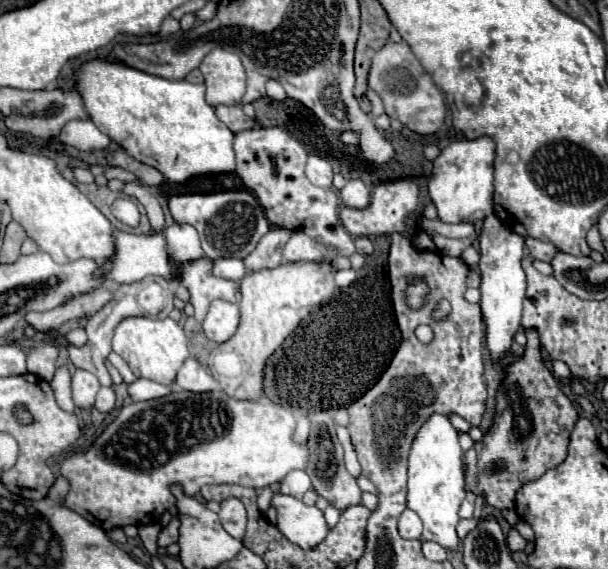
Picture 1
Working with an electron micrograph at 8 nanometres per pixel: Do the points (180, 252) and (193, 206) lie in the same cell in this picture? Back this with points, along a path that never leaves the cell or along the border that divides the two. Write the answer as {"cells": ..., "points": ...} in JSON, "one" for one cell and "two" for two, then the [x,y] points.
{"cells":"two","points":[[172,221],[178,222],[179,224],[192,224],[196,228],[196,231],[199,233],[201,239],[201,246],[203,247],[204,255]]}

